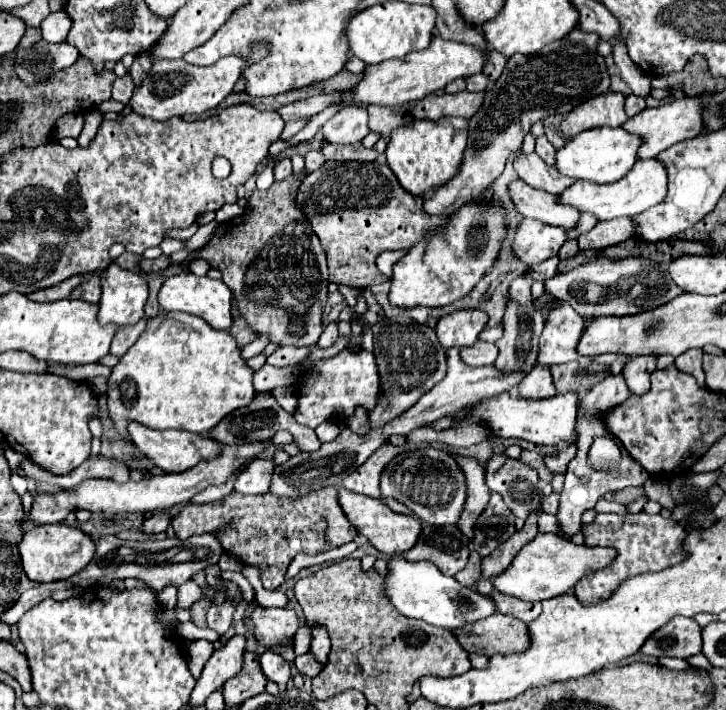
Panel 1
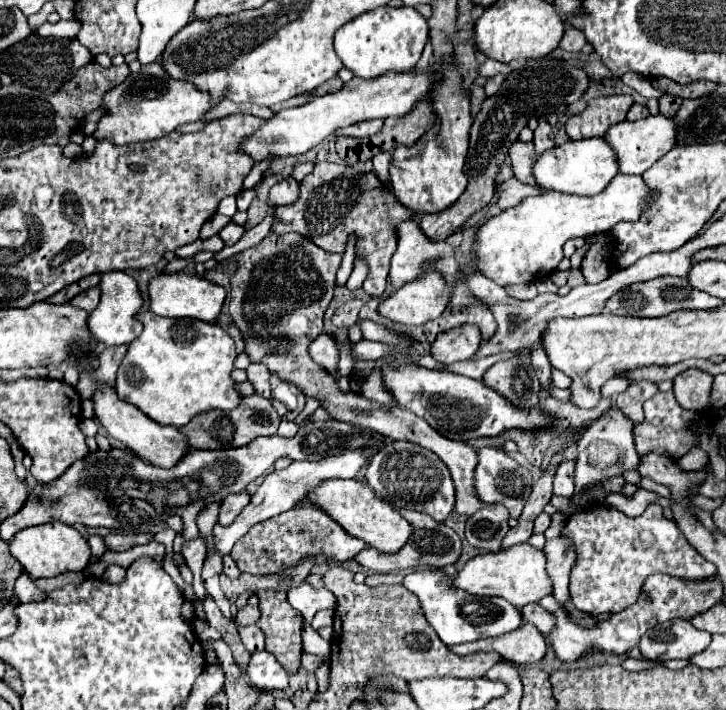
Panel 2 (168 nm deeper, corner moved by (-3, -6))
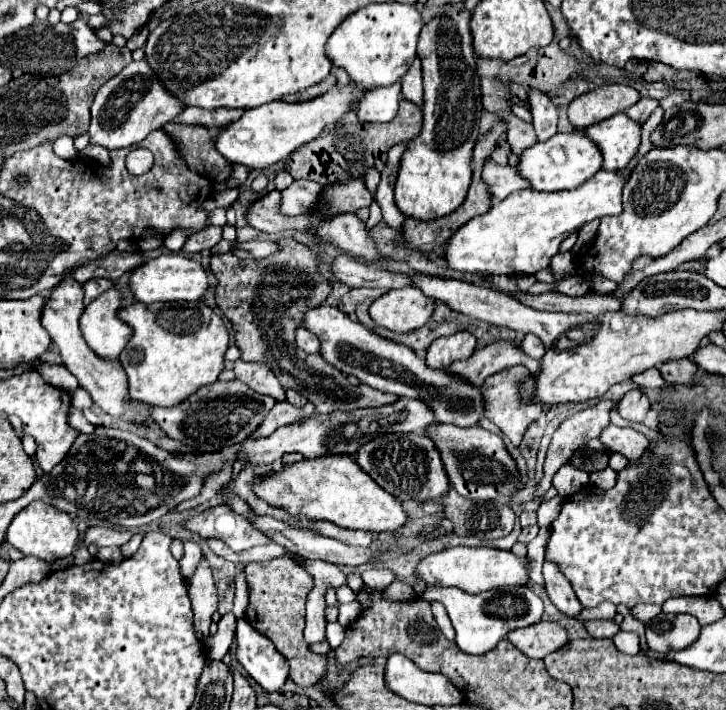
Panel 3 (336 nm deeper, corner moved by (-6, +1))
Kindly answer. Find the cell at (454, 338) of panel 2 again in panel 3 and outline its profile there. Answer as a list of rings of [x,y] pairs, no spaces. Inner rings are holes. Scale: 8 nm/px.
[[[461,331],[453,337],[439,337],[437,341],[433,341],[429,345],[425,363],[431,369],[445,369],[453,361],[471,357],[471,353],[475,351],[475,345],[477,345],[477,339],[465,331]]]

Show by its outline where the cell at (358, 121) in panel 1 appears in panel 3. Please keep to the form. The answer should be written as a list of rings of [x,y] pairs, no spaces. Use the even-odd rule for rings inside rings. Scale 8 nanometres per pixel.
[[[393,83],[385,89],[371,89],[365,91],[359,105],[357,105],[357,117],[359,121],[369,123],[385,123],[391,121],[399,107],[401,95],[401,83]]]

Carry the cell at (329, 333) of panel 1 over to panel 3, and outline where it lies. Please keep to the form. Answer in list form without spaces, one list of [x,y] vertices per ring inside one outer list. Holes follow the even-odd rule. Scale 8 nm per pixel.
[[[301,327],[295,329],[295,343],[305,353],[317,353],[317,337],[313,337],[313,333],[309,333],[307,329],[301,329]]]

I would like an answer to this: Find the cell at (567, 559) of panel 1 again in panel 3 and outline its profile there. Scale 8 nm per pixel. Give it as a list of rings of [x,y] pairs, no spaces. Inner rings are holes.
[[[449,547],[437,553],[423,557],[417,567],[415,575],[427,581],[427,585],[437,587],[459,587],[467,593],[483,593],[489,589],[501,589],[505,585],[527,585],[527,557],[517,557],[511,551],[491,549],[491,547]]]

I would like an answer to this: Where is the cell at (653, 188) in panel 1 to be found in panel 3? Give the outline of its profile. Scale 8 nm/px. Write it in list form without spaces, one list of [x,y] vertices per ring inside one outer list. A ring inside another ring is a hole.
[[[599,171],[577,189],[541,193],[521,189],[503,201],[493,201],[485,215],[461,225],[445,243],[443,259],[447,267],[459,273],[489,275],[535,275],[549,267],[549,259],[559,253],[559,243],[585,223],[603,215],[621,213],[621,189],[627,177]]]

